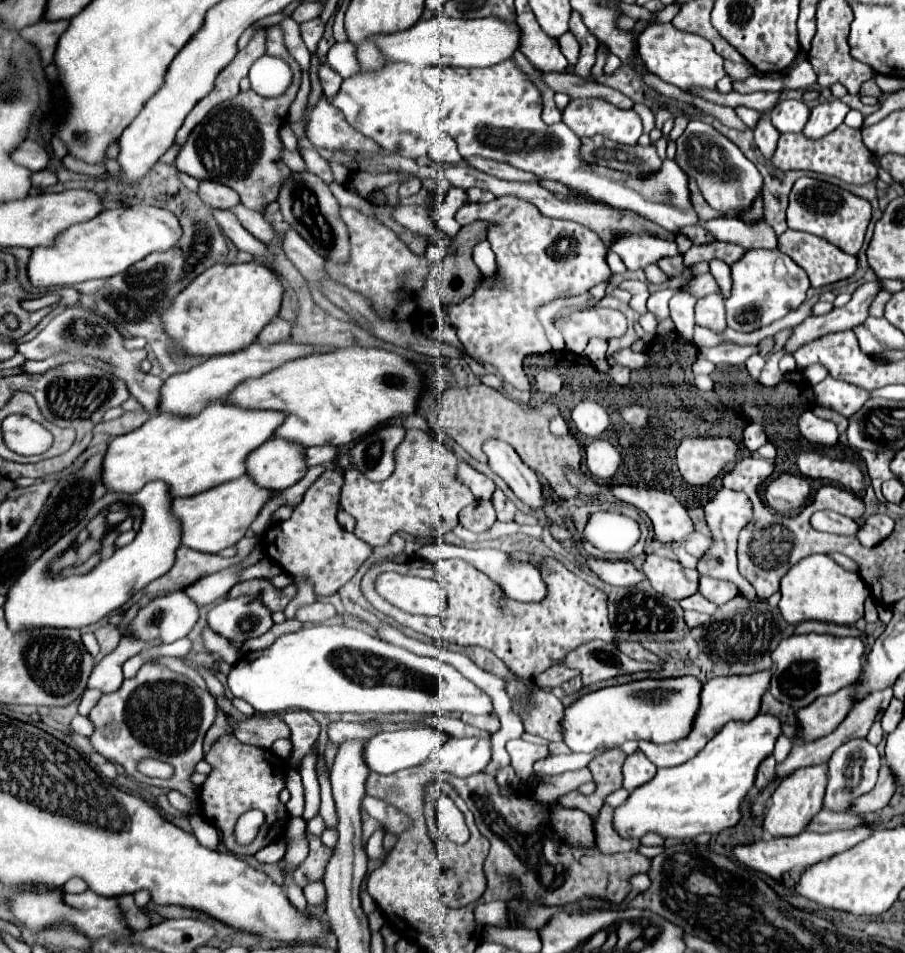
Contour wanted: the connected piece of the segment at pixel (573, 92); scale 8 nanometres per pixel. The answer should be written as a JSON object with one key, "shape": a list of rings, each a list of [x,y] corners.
{"shape":[[[545,72],[543,74],[543,82],[553,90],[553,92],[563,92],[569,98],[605,98],[609,102],[613,102],[617,108],[633,108],[633,102],[623,96],[621,92],[603,86],[603,84],[595,84],[595,82],[583,82],[581,78],[577,78],[575,74],[565,74],[565,72]]]}

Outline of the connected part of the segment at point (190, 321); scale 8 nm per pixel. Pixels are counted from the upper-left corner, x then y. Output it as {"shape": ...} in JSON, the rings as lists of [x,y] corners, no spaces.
{"shape":[[[257,262],[247,264],[215,264],[203,274],[199,274],[187,288],[183,288],[161,312],[163,330],[169,334],[173,342],[177,342],[189,356],[221,356],[243,350],[245,346],[253,344],[259,332],[279,314],[283,298],[283,286],[279,284],[277,276]]]}

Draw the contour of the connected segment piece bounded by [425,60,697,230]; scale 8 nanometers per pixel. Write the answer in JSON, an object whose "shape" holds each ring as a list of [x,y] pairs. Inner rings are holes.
{"shape":[[[513,60],[499,62],[497,66],[487,68],[451,68],[451,66],[431,66],[425,68],[425,80],[431,88],[441,94],[441,122],[445,132],[459,144],[459,152],[463,156],[483,156],[497,162],[507,162],[519,170],[529,170],[539,178],[555,178],[563,186],[577,188],[591,198],[599,198],[615,208],[629,208],[649,220],[657,220],[663,228],[679,230],[681,226],[691,226],[697,222],[697,212],[693,210],[693,202],[689,202],[689,182],[683,170],[673,160],[663,160],[661,170],[657,174],[647,176],[631,176],[619,174],[619,170],[607,166],[593,166],[581,158],[581,140],[569,130],[565,124],[547,126],[541,120],[541,96],[537,88],[529,82],[529,78],[515,66]]]}

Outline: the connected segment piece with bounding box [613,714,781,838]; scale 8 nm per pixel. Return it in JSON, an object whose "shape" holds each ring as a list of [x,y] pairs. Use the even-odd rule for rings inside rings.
{"shape":[[[757,714],[749,722],[729,722],[723,730],[707,742],[707,746],[689,762],[679,764],[675,768],[661,768],[657,770],[655,778],[633,790],[625,804],[615,808],[613,814],[613,828],[621,838],[643,838],[649,832],[655,832],[663,838],[695,838],[699,834],[717,834],[725,828],[731,828],[739,822],[739,804],[753,788],[755,770],[759,762],[773,752],[773,744],[781,734],[779,720],[769,714]]]}

